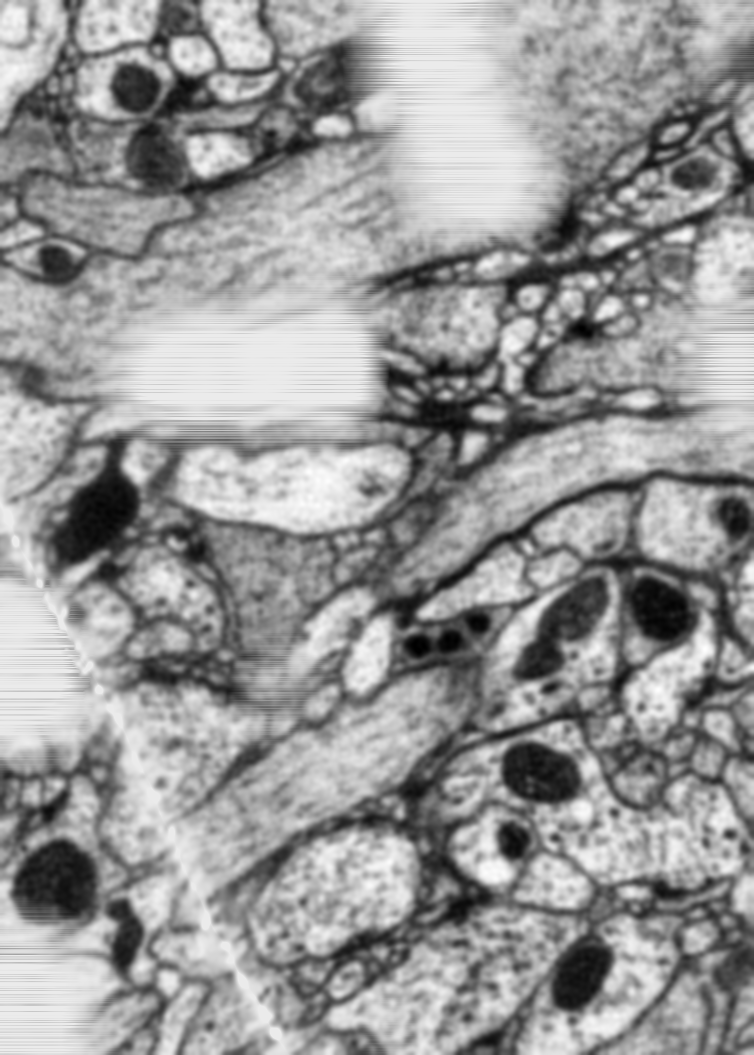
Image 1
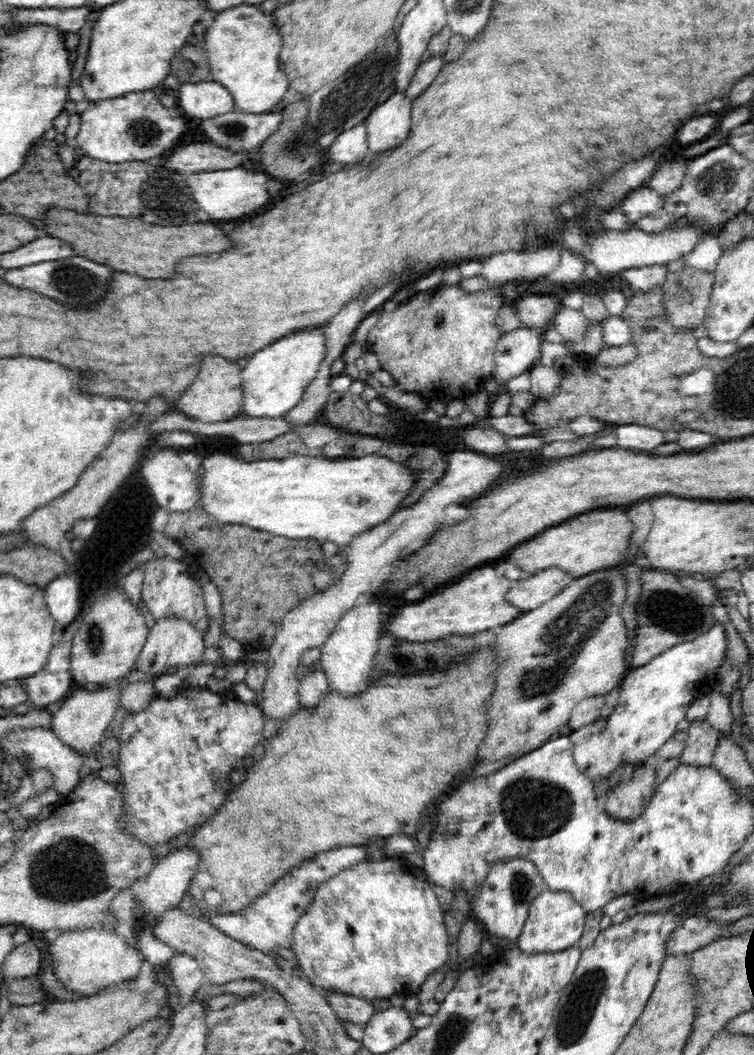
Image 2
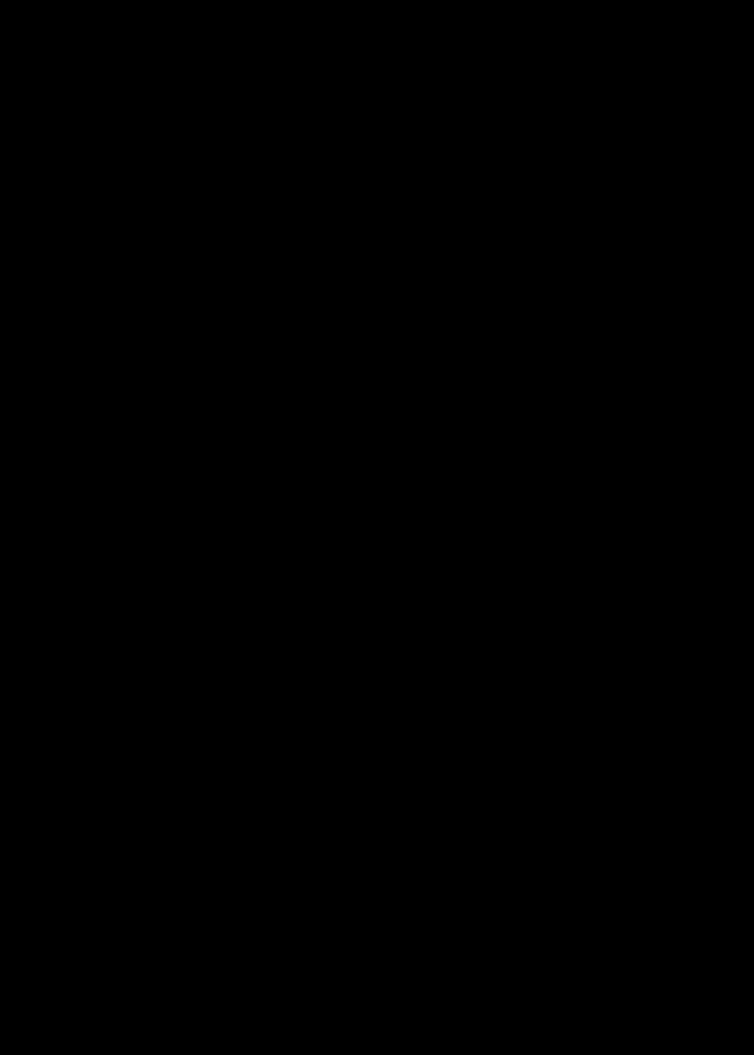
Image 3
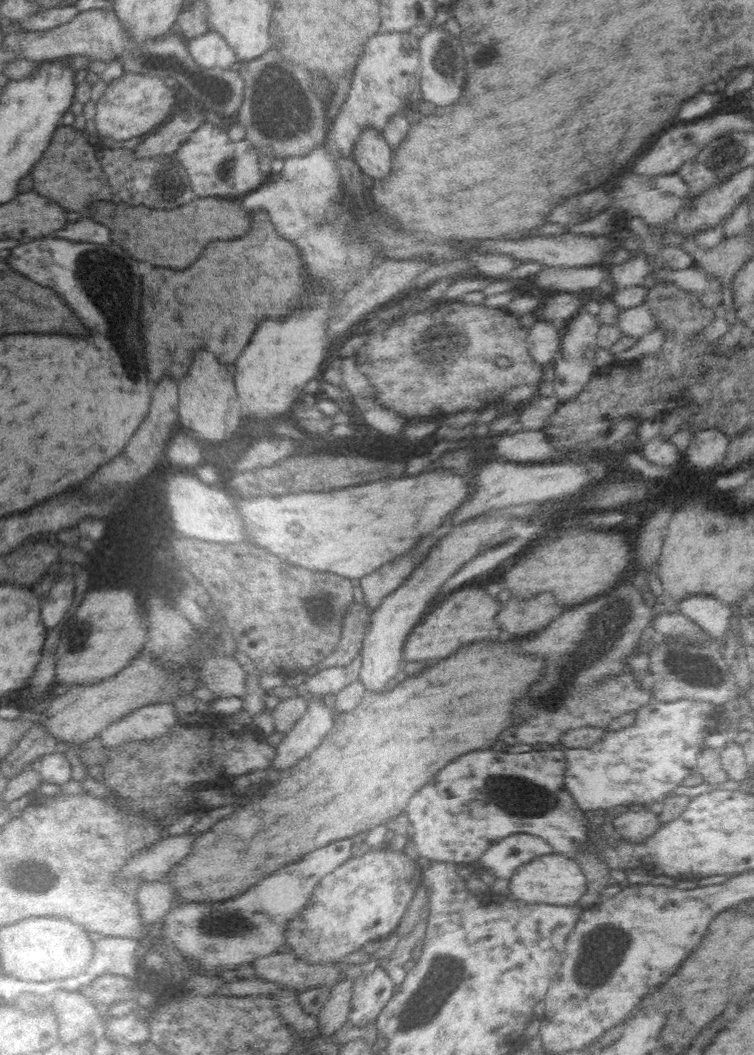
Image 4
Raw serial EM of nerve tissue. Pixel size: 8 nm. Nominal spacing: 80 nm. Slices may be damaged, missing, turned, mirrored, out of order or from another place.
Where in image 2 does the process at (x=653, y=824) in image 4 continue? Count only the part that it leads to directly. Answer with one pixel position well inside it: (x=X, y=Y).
(x=632, y=800)

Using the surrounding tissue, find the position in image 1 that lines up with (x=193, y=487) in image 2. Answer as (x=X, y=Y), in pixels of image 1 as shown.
(x=186, y=484)

